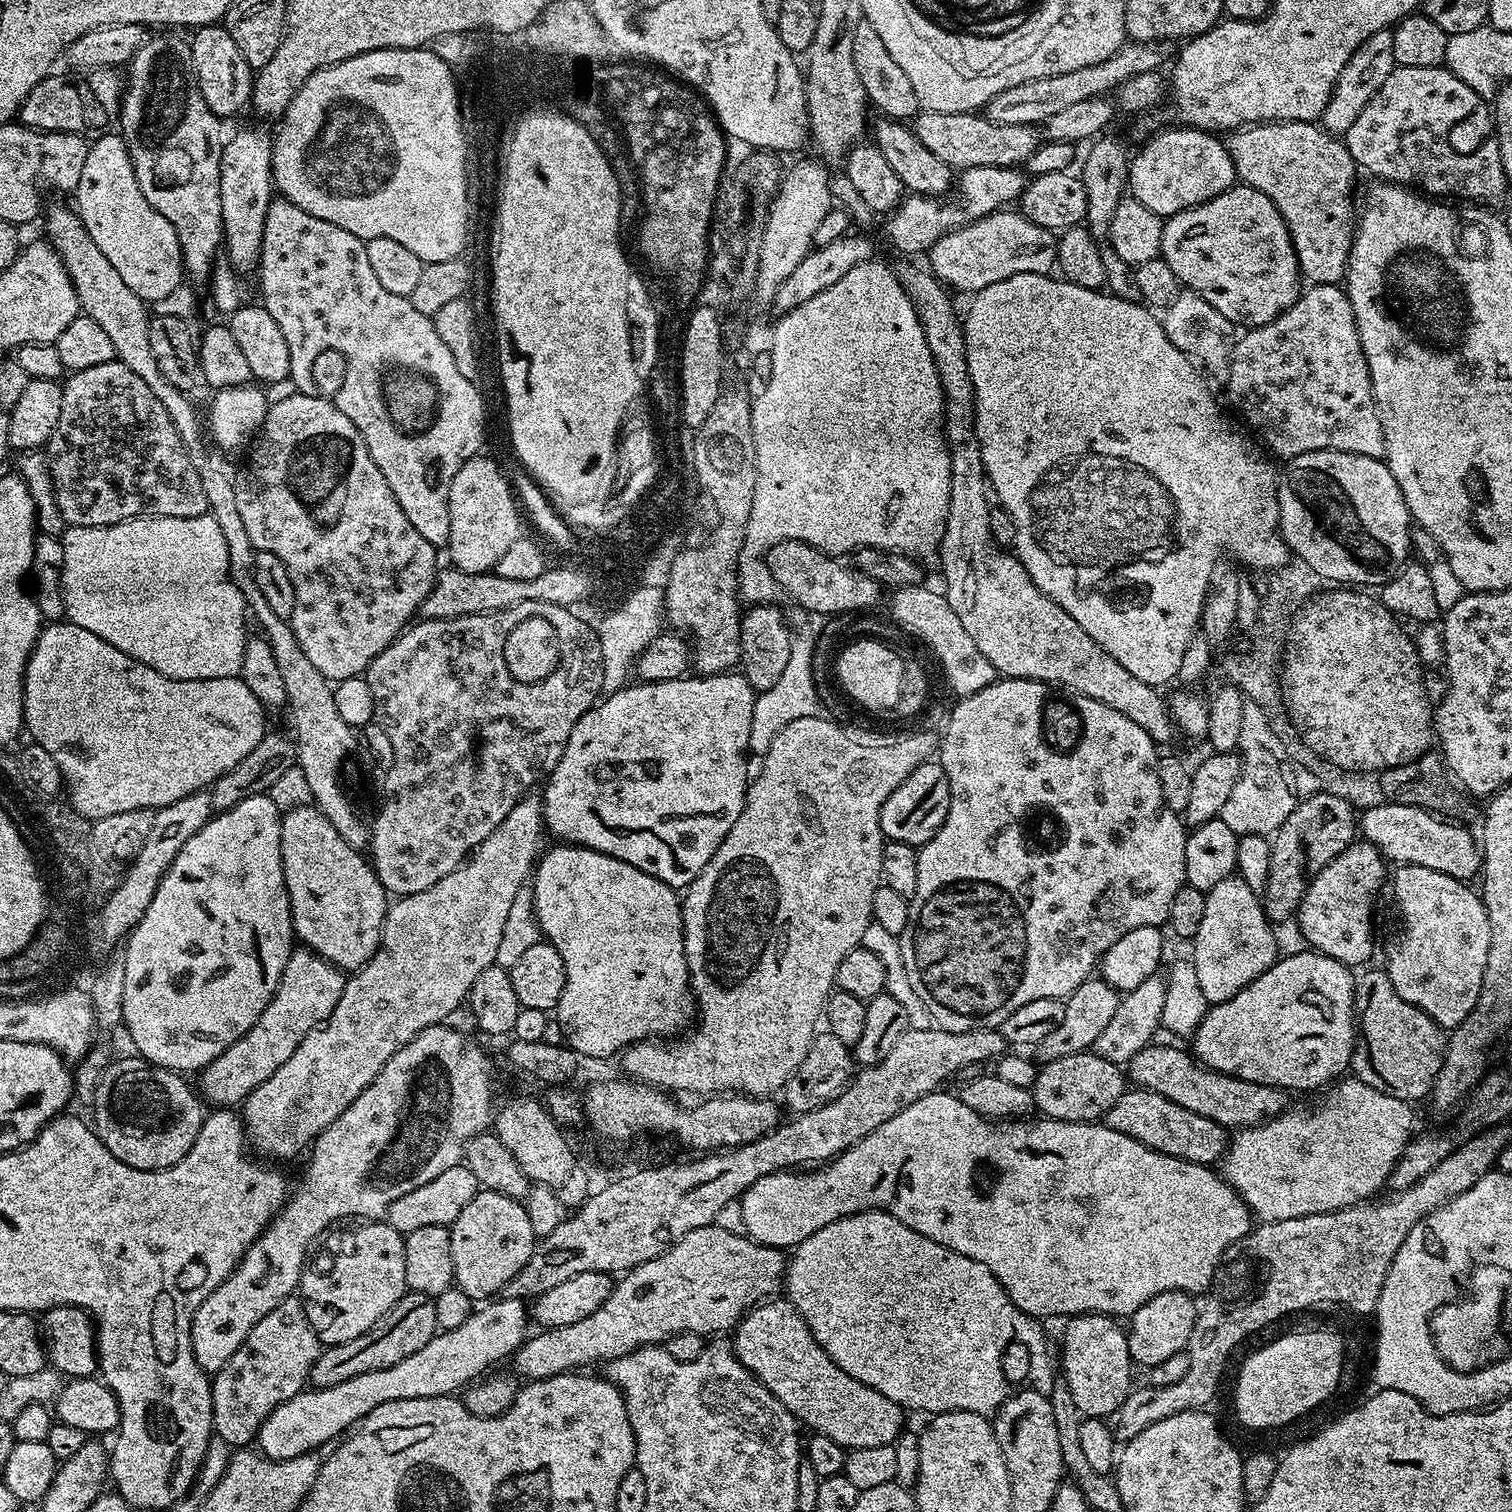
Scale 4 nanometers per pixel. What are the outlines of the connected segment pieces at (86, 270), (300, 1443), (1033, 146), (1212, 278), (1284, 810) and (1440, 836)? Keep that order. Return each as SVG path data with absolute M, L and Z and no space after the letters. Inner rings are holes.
M60 204L47 209L46 218L47 239L53 248L63 258L67 273L70 274L72 285L78 294L80 309L83 315L94 318L98 326L106 331L110 342L114 343L116 357L120 363L130 367L138 378L142 378L153 390L162 406L166 408L170 420L174 422L174 428L178 430L182 438L183 446L191 458L191 464L198 470L202 478L202 488L206 492L210 514L218 522L222 529L222 536L226 539L228 556L228 573L231 581L238 587L244 598L245 607L256 600L256 596L262 596L256 580L253 578L253 558L255 548L252 547L246 526L242 523L242 516L238 514L235 475L226 475L223 468L214 466L209 454L204 451L204 442L199 438L202 422L198 420L196 408L187 393L171 386L165 376L158 370L158 362L154 359L153 350L150 347L149 322L151 320L147 305L140 296L134 294L134 290L123 281L118 270L111 265L102 250L95 245L89 231L86 230L83 217L76 211L70 210Z
M493 1299L477 1307L472 1316L462 1322L462 1326L449 1332L437 1331L436 1337L426 1342L422 1350L410 1354L410 1358L402 1358L402 1362L394 1362L394 1366L358 1374L346 1382L338 1382L338 1386L305 1390L282 1402L282 1406L278 1406L270 1418L262 1422L259 1451L270 1460L305 1456L308 1452L323 1449L327 1440L335 1441L341 1434L347 1433L382 1402L459 1393L479 1381L489 1370L495 1369L499 1360L506 1359L508 1355L509 1359L524 1343L528 1324L530 1312L525 1301Z
M921 111L915 117L914 131L922 146L926 146L930 154L942 158L942 162L952 170L984 166L1015 168L1023 165L1042 143L1041 133L1031 124L1002 126L990 122L987 115L976 112L942 114Z
M1243 182L1218 194L1218 198L1210 198L1210 202L1202 202L1167 217L1164 220L1160 256L1166 266L1174 270L1187 291L1199 294L1203 300L1210 302L1210 306L1214 306L1214 310L1218 310L1218 314L1244 330L1260 328L1278 318L1300 297L1302 291L1300 264L1278 206L1270 202L1265 192L1249 188Z
M1246 700L1243 704L1242 723L1240 725L1240 738L1237 746L1238 754L1241 758L1240 774L1238 782L1234 784L1233 790L1226 798L1226 803L1222 806L1219 819L1224 821L1237 837L1271 835L1280 828L1282 822L1289 817L1306 798L1318 792L1320 782L1316 775L1305 766L1294 761L1290 755L1289 747L1285 745L1270 726L1267 709L1256 702Z
M1385 802L1373 808L1363 809L1358 820L1358 828L1363 839L1374 845L1380 855L1389 861L1396 860L1397 865L1417 864L1430 870L1438 870L1442 874L1450 874L1450 878L1472 882L1482 872L1482 848L1472 837L1468 828L1460 824L1452 824L1451 819L1441 818L1424 808L1415 808L1405 804Z

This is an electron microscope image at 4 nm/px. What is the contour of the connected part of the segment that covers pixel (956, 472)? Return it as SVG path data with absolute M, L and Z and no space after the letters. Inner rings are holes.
M900 258L894 264L896 277L900 285L910 298L914 310L918 314L918 322L922 326L922 334L926 334L926 344L930 346L930 354L934 358L934 366L938 370L940 385L944 391L944 438L948 442L950 454L950 506L946 518L946 530L940 543L938 565L944 571L944 585L942 591L948 597L954 614L962 621L966 634L974 638L974 646L990 658L1001 677L1013 680L1040 680L1043 684L1059 686L1069 692L1077 692L1086 698L1094 698L1094 702L1102 702L1110 706L1110 710L1118 710L1118 714L1126 714L1130 722L1138 722L1146 734L1156 741L1157 745L1164 746L1177 735L1176 725L1168 713L1168 701L1159 696L1153 685L1142 682L1142 678L1134 678L1122 662L1110 658L1066 610L1058 602L1054 602L1045 592L1038 590L1030 574L1022 566L1019 555L1013 554L1005 545L996 541L992 532L994 513L988 505L990 500L990 485L984 471L984 455L980 439L976 433L976 395L972 389L970 370L966 362L966 342L964 341L964 325L961 317L956 316L956 308L948 297L949 289L932 274L927 267L919 268L908 258Z

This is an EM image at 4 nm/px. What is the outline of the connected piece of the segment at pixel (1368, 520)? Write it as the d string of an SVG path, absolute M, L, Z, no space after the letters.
M1326 451L1307 452L1301 456L1291 457L1287 463L1296 468L1296 486L1300 494L1306 498L1306 510L1314 520L1323 520L1337 542L1346 548L1351 561L1368 572L1362 574L1362 578L1372 578L1372 586L1383 586L1397 570L1409 563L1414 521L1408 512L1402 490L1383 459L1375 460L1369 456L1349 452Z

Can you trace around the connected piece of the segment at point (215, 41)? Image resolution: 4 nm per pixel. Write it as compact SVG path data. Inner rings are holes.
M219 23L205 24L197 27L190 36L192 45L192 68L196 71L198 86L202 90L202 98L206 98L206 106L216 116L227 118L244 107L249 107L252 100L252 81L254 70L242 58L242 50L230 38L228 31Z

